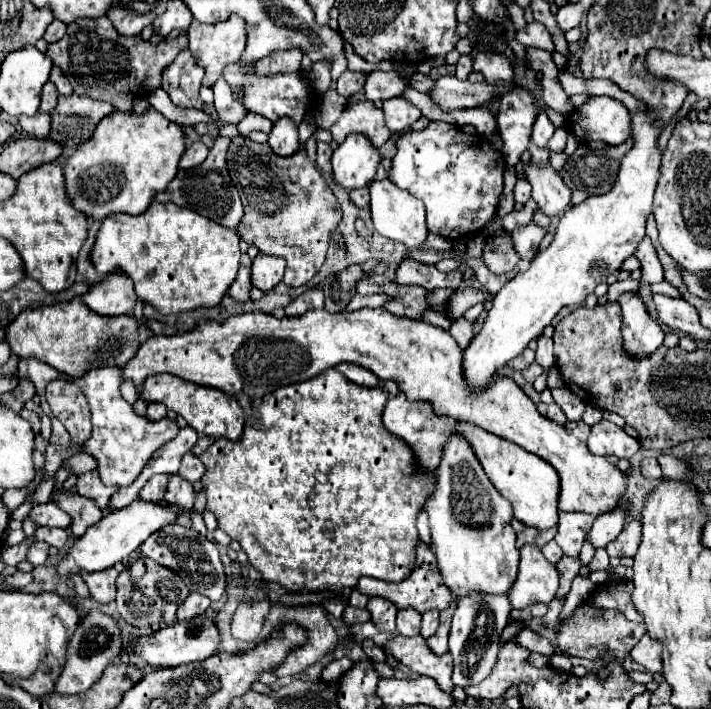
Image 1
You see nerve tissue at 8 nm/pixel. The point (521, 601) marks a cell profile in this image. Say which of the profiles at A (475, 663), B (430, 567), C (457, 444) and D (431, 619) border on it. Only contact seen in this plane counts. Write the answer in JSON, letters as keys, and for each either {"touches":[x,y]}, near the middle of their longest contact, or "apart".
{"A":{"touches":[509,600]},"B":"apart","C":{"touches":[517,572]},"D":"apart"}

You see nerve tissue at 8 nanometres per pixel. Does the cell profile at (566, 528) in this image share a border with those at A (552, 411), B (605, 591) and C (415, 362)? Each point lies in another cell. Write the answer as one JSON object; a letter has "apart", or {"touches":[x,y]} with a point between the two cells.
{"A":"apart","B":"apart","C":{"touches":[578,512]}}

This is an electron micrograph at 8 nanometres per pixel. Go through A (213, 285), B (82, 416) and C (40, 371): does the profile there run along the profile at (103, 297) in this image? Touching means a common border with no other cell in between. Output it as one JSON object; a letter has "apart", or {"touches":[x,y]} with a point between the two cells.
{"A":{"touches":[126,275]},"B":"apart","C":"apart"}

